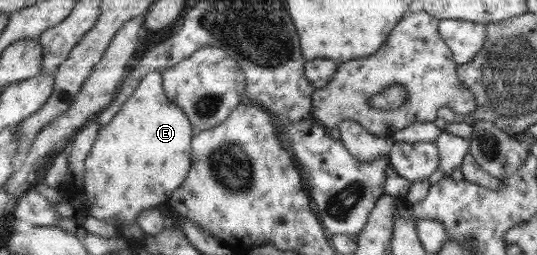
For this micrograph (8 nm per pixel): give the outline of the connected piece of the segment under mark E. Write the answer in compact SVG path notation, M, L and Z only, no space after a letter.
M160 72L146 74L112 120L98 130L86 157L83 189L88 212L121 228L134 224L142 211L166 203L192 166L194 133L180 106L164 95Z

